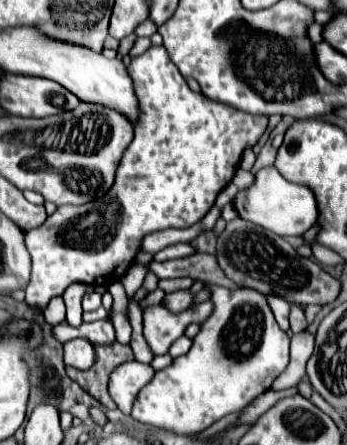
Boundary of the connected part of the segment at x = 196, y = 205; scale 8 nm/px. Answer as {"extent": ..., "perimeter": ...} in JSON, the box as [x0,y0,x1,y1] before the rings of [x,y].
{"extent":[24,45,268,309],"perimeter":[[[152,45],[146,53],[134,57],[130,63],[130,77],[140,101],[140,121],[134,125],[134,141],[128,145],[118,165],[114,187],[102,199],[82,207],[58,207],[41,226],[24,233],[26,249],[32,257],[32,275],[26,285],[28,305],[44,309],[52,297],[62,295],[72,283],[110,285],[134,263],[144,235],[170,227],[184,229],[198,223],[210,211],[218,193],[232,181],[246,145],[254,145],[266,129],[268,117],[252,117],[230,105],[210,101],[202,93],[190,91],[186,79],[178,73],[178,67],[162,45]]]}

